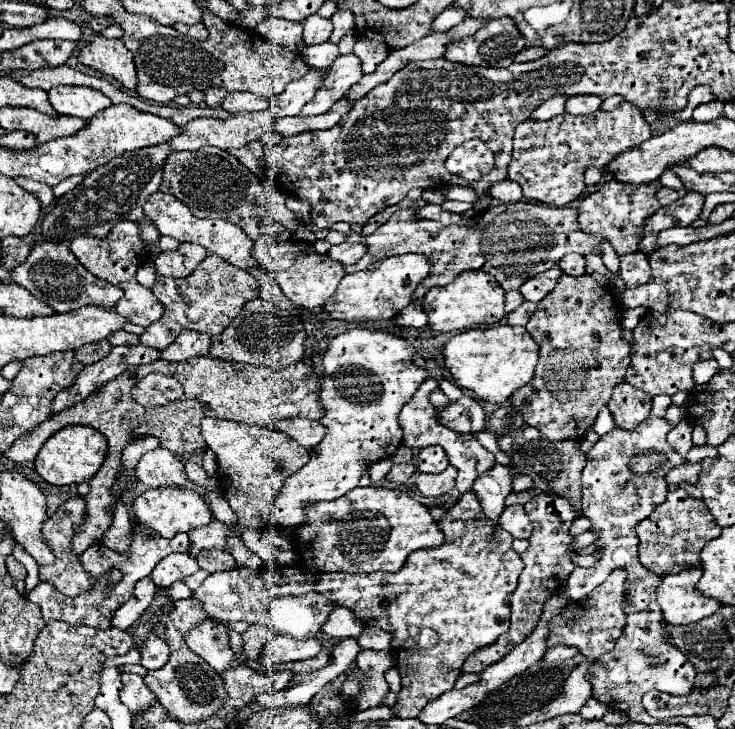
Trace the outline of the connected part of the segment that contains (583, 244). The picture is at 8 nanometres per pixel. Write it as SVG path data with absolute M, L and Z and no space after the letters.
M518 202L518 204L512 204L512 206L488 208L484 214L474 216L474 218L466 218L462 224L452 224L452 226L442 226L442 224L434 224L430 220L420 220L414 214L414 208L406 208L406 210L394 212L392 218L386 224L382 224L374 234L370 234L368 238L351 230L345 242L366 242L368 252L374 256L374 260L382 260L382 258L396 256L396 254L408 254L408 252L424 254L428 258L428 262L432 264L432 270L430 270L428 278L424 280L426 288L446 286L458 274L462 274L466 270L482 270L486 274L492 274L504 290L518 290L528 278L556 266L558 258L562 258L568 252L578 252L582 256L586 256L590 252L600 252L606 268L614 276L618 276L618 254L616 254L616 250L604 238L598 238L594 234L586 234L578 226L578 210L576 208L568 208L568 206L552 208L552 206L546 206L546 204L540 204L540 202L536 202L536 204Z

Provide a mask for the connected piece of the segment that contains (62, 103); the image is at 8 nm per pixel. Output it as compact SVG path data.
M56 86L48 90L48 100L58 114L90 120L112 102L98 90L86 86Z

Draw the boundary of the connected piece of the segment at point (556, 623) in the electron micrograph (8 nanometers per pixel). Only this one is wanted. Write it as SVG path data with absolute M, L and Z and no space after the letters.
M614 570L606 578L606 582L600 584L598 588L594 588L588 596L568 602L566 610L560 616L550 620L550 634L546 640L548 648L558 646L558 644L574 646L588 660L596 660L602 654L606 654L608 650L612 650L626 624L624 582L626 582L626 570Z

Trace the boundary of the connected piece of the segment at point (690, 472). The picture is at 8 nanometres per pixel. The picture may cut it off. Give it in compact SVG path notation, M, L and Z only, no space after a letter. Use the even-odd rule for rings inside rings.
M684 462L682 466L678 466L678 468L672 468L670 472L668 472L668 482L674 482L674 484L682 484L682 482L686 482L686 484L696 484L696 480L698 480L698 474L700 474L700 468L698 468L698 464L690 464L690 462Z

